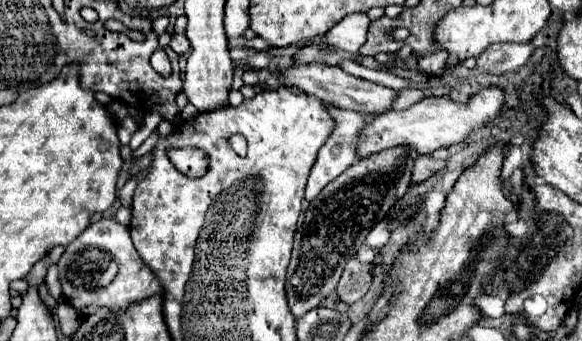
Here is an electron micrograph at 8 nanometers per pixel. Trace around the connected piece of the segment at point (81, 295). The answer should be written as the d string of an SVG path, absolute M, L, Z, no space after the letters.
M109 218L91 224L83 234L79 234L79 238L75 238L75 242L71 242L61 254L57 268L63 298L81 316L93 314L99 308L127 310L127 306L135 302L161 294L161 284L139 258L129 228Z

